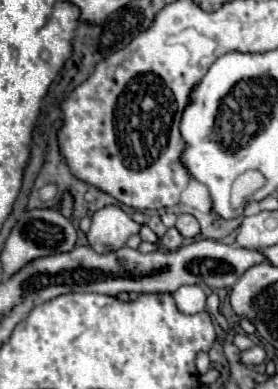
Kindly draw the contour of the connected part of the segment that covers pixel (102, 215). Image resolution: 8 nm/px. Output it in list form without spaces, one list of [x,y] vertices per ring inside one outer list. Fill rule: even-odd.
[[[104,206],[94,212],[86,238],[96,252],[104,254],[122,248],[138,230],[140,224],[136,224],[120,206]]]

